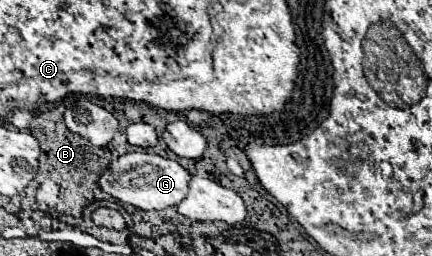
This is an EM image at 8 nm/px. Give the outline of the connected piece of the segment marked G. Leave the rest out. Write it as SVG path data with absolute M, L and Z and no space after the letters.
M134 151L118 157L98 179L98 185L102 191L110 193L112 197L130 203L142 211L152 211L152 209L164 209L170 205L180 205L180 201L188 193L188 181L192 175L178 163L166 157L160 157L156 153L148 151Z

